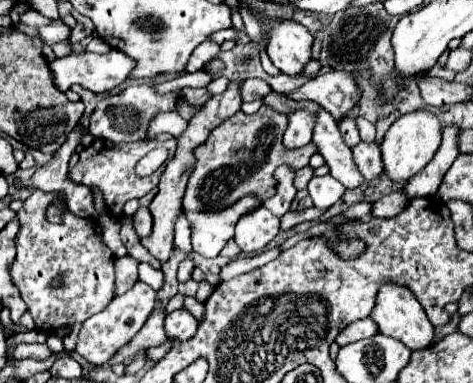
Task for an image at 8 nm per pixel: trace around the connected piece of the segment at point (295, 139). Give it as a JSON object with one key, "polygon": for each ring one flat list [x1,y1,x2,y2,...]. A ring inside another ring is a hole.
{"polygon":[[296,110,288,116,288,128,284,132,286,148,300,148,310,144,314,134,314,114,306,114,306,110]]}

